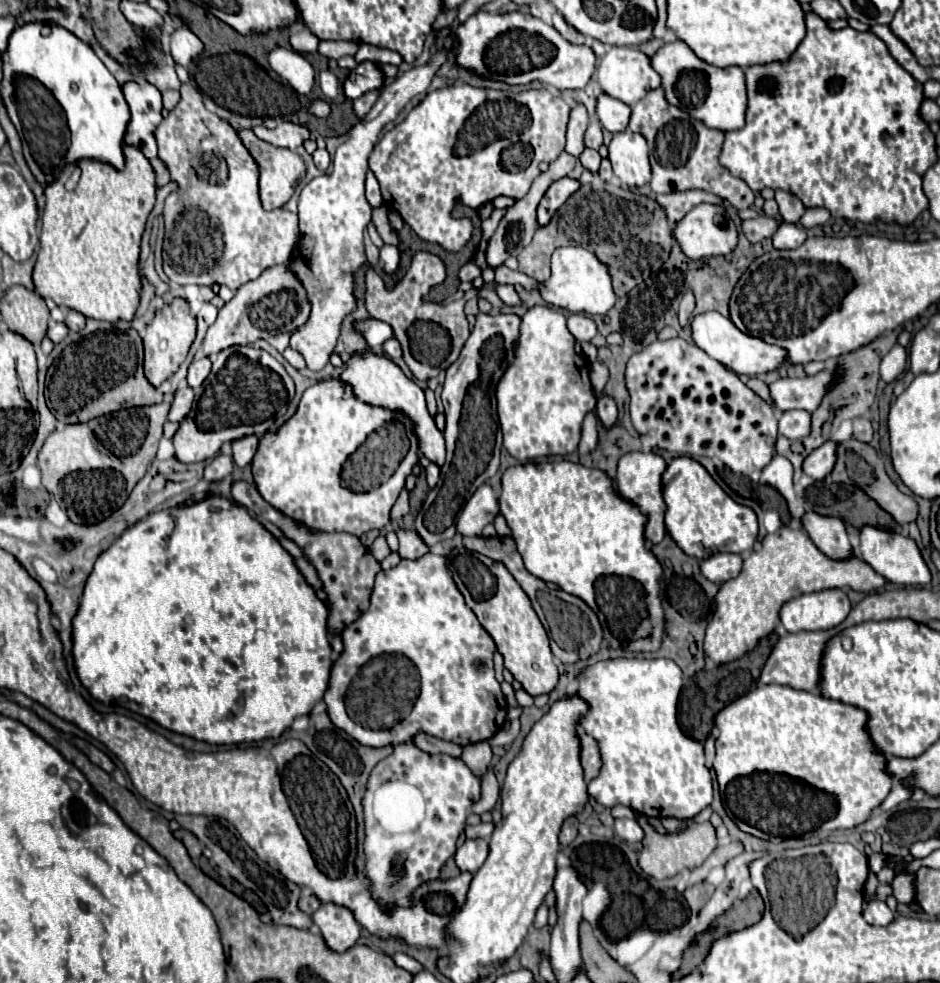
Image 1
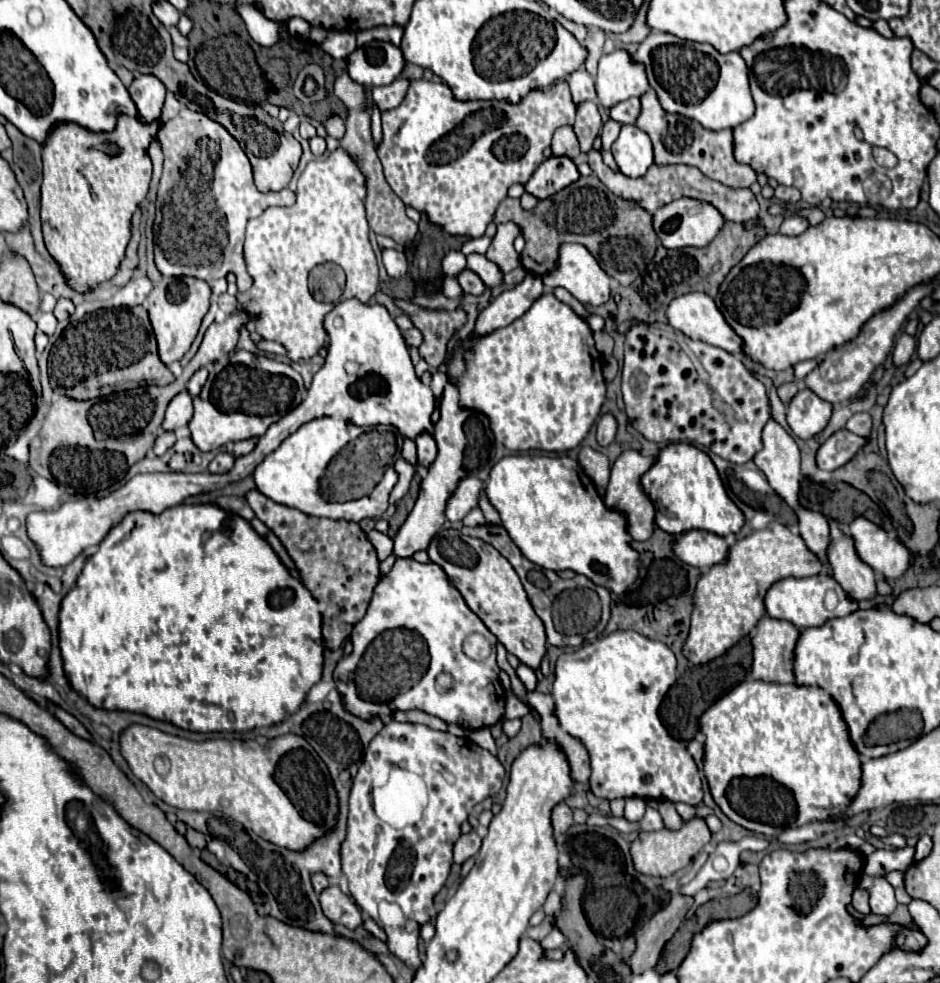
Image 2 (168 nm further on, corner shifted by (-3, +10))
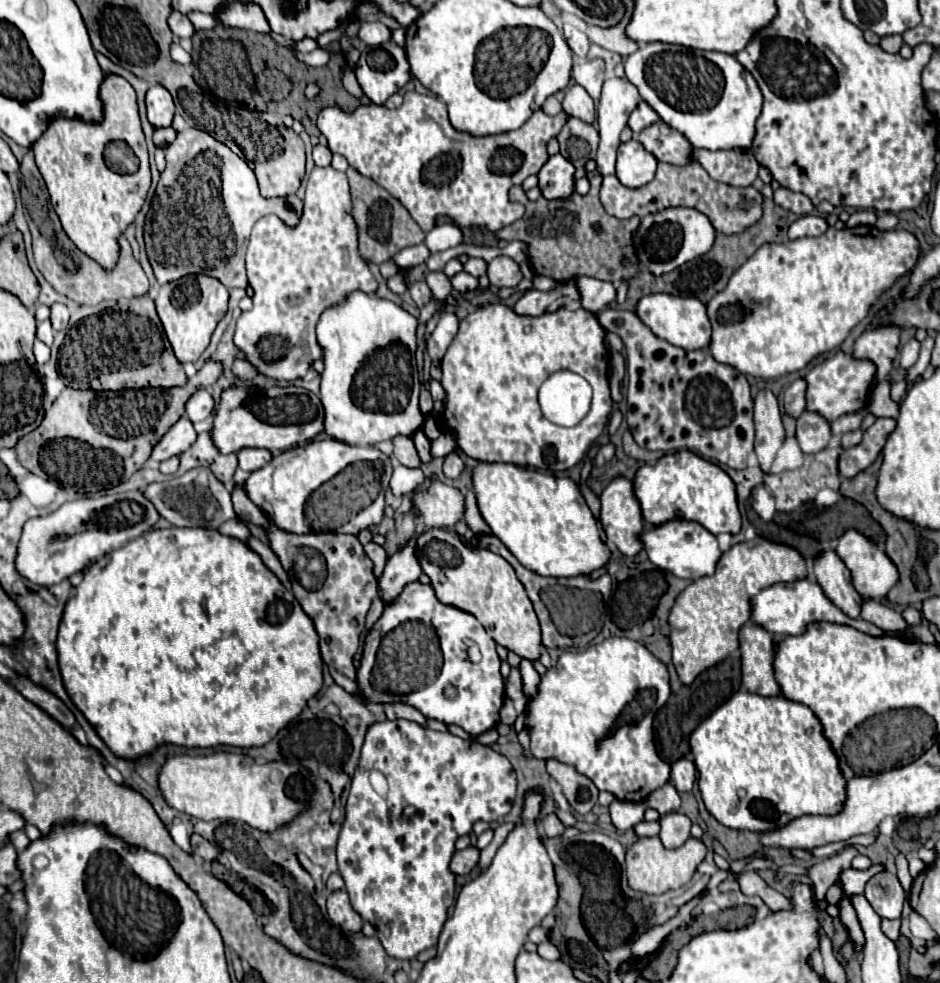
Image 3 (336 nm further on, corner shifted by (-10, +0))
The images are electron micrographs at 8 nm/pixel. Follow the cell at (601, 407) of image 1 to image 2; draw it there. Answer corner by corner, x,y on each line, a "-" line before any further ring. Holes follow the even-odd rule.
603,414
601,420
597,422
597,442
601,446
609,446
615,440
615,432
617,432
617,422
611,414

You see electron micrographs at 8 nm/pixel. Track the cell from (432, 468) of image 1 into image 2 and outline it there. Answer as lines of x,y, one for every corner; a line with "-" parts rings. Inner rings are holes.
423,432
415,438
415,444
417,444
417,456
419,456
419,464
423,468
427,468
427,464
431,464
431,460
435,460
435,440
429,432

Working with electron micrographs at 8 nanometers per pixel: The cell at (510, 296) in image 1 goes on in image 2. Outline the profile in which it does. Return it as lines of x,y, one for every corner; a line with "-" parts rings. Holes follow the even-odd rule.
469,254
467,268
473,270
487,288
499,286
503,282
503,274
499,272
499,268
495,268
495,264
491,264
483,254

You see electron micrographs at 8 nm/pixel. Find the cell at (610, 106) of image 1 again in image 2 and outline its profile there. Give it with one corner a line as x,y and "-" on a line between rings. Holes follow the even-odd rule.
631,98
631,100
625,100
623,104
615,104
615,108
611,108
609,116
613,120
617,120
619,124
635,124
639,112
641,112
639,98

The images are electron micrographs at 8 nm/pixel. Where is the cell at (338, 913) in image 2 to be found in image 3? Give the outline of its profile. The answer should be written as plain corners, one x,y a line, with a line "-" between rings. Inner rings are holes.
336,890
328,896
328,916
334,924
338,924
346,932
360,932
362,930
362,918
350,906
350,898
348,898
346,890

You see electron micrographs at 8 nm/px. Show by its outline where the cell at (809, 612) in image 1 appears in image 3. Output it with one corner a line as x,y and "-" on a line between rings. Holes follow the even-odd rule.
810,580
774,584
774,586
762,590
760,594
756,594
752,598
752,620
756,620
762,628
766,628
768,632
772,632
776,636
804,634
806,626
810,626
810,622
848,624
848,626
854,626
872,636
882,634
882,630
878,626
874,626
862,618
846,618
846,614
842,614
842,610
838,610
838,606
834,606
834,602
830,602
830,598
826,598
826,594
822,594
822,588
818,586
818,582
810,582

